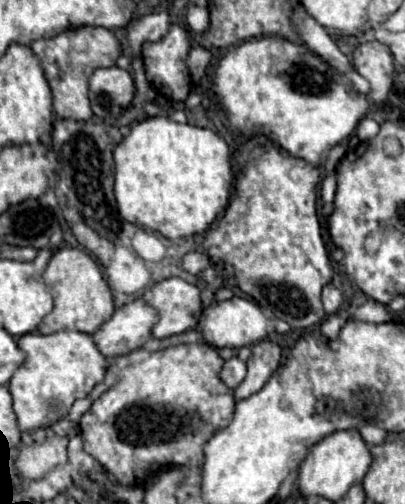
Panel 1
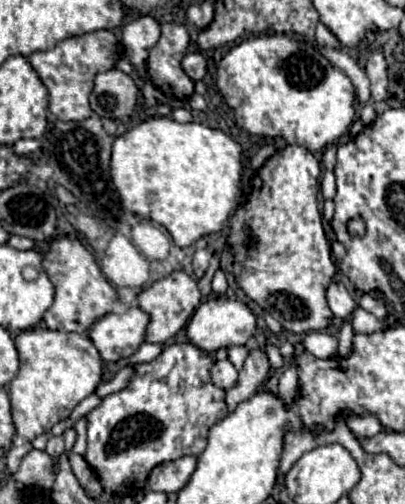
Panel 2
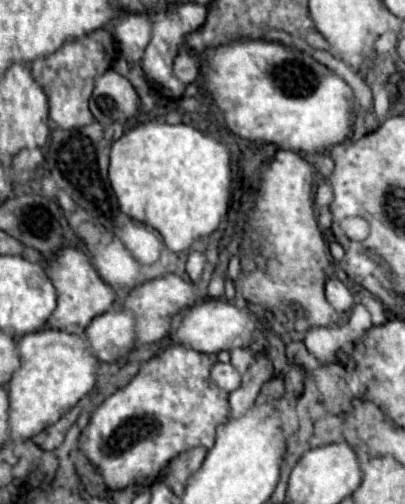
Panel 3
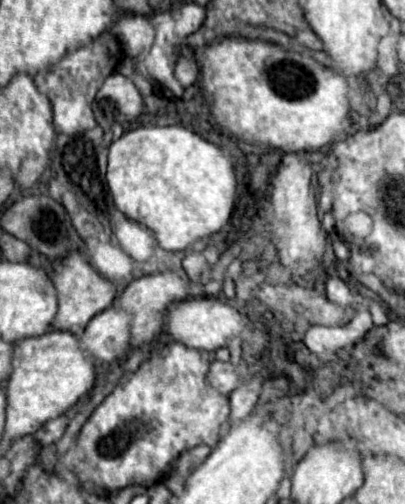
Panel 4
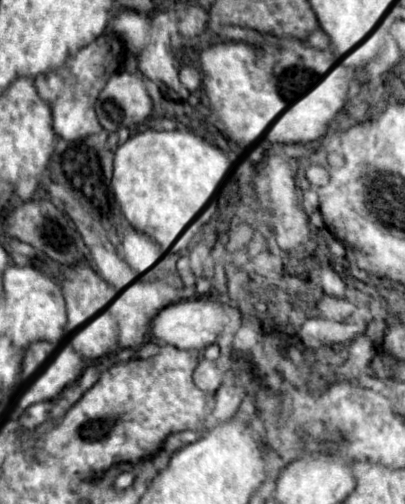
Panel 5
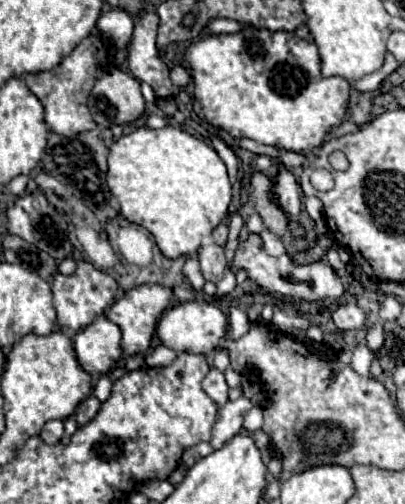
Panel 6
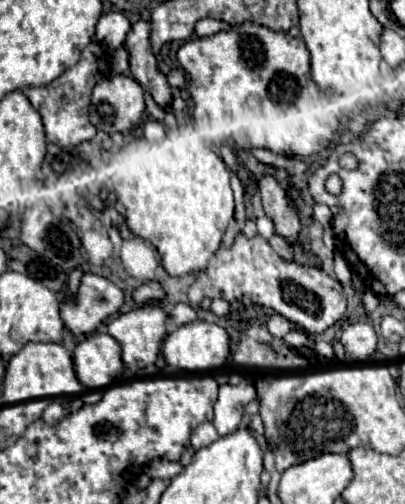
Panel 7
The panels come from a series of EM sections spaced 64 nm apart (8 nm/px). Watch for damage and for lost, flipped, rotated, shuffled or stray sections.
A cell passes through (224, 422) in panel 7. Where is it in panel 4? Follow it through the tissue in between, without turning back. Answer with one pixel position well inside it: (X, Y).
(244, 401)

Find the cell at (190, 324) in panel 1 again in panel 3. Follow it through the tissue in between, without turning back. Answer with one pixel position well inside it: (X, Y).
(159, 301)

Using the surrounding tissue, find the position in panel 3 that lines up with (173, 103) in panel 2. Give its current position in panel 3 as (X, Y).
(167, 103)

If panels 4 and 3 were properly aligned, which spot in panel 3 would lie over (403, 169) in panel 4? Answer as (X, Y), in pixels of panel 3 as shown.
(400, 174)

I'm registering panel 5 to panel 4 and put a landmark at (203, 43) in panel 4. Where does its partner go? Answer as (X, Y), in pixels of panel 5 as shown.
(209, 47)

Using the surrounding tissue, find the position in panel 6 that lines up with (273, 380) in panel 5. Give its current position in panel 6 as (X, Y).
(280, 384)

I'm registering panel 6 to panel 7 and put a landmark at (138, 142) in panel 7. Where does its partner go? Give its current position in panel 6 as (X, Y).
(137, 132)

